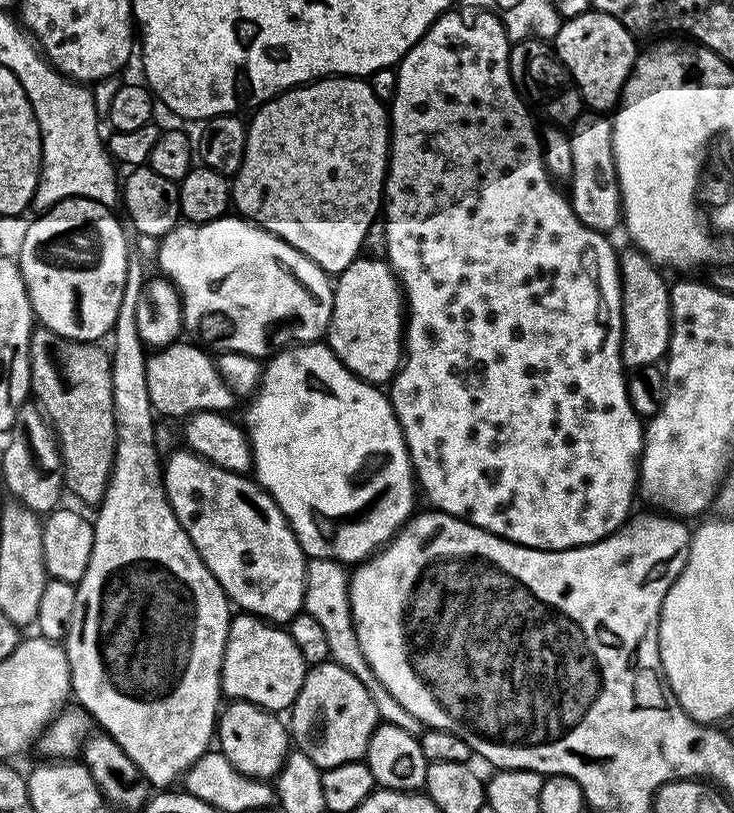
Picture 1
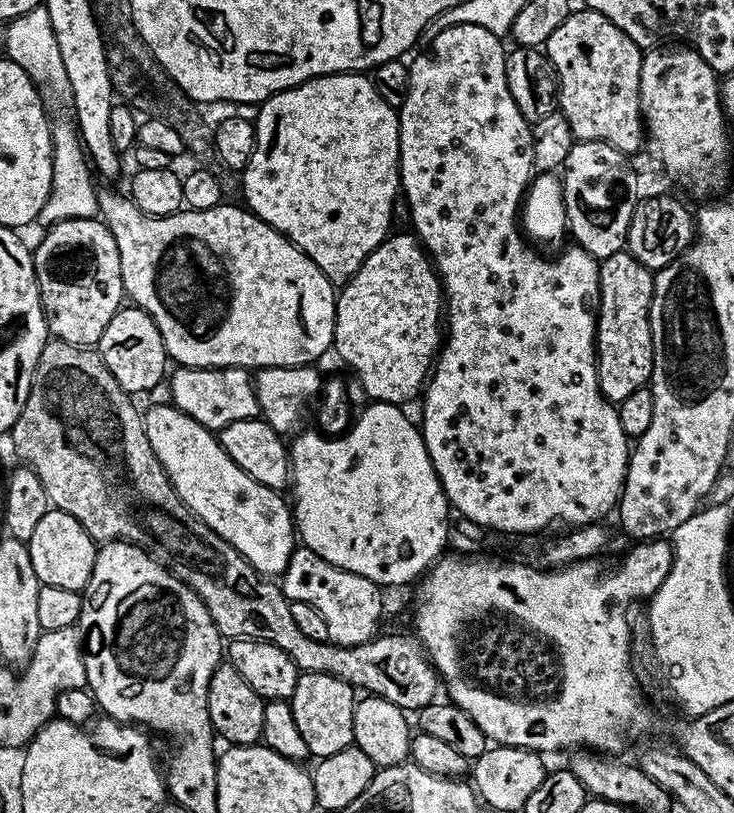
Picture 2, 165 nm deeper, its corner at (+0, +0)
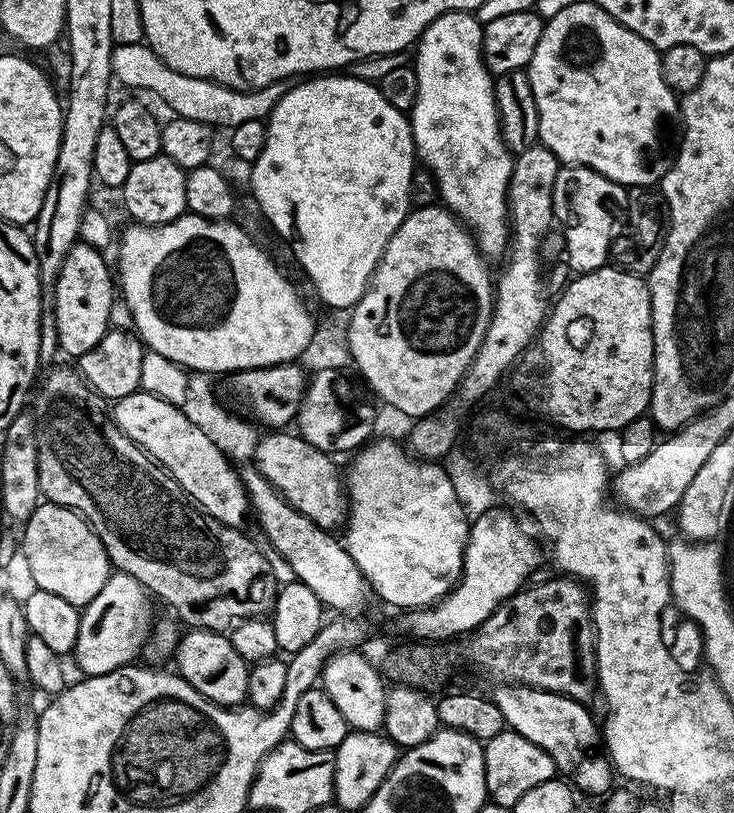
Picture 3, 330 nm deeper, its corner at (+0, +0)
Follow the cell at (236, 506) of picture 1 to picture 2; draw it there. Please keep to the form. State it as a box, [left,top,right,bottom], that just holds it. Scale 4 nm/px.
[143,403,298,577]

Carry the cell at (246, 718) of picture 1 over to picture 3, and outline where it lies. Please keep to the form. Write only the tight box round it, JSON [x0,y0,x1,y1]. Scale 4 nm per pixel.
[174,628,249,708]

